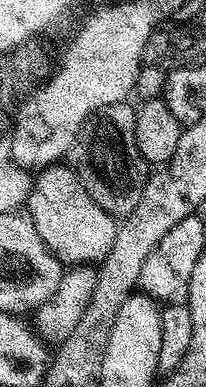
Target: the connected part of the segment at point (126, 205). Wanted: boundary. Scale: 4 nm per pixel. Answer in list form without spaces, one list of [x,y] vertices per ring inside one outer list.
[[[126,101],[100,107],[82,124],[68,154],[68,164],[80,183],[84,183],[84,191],[88,191],[94,202],[115,219],[127,217],[136,203],[140,203],[146,178],[152,172],[140,151],[136,151],[135,112],[135,106]]]

